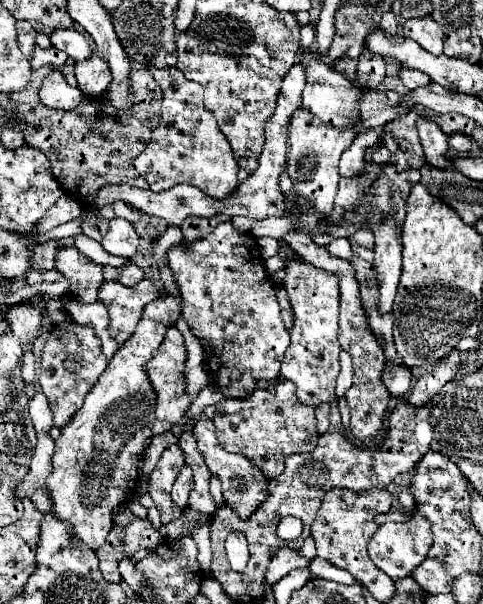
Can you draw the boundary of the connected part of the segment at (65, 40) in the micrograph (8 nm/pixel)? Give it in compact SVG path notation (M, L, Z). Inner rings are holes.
M73 27L69 29L57 29L49 35L51 39L51 45L55 49L61 49L65 51L73 61L85 61L87 57L91 57L91 45L89 45L89 39L75 31Z

